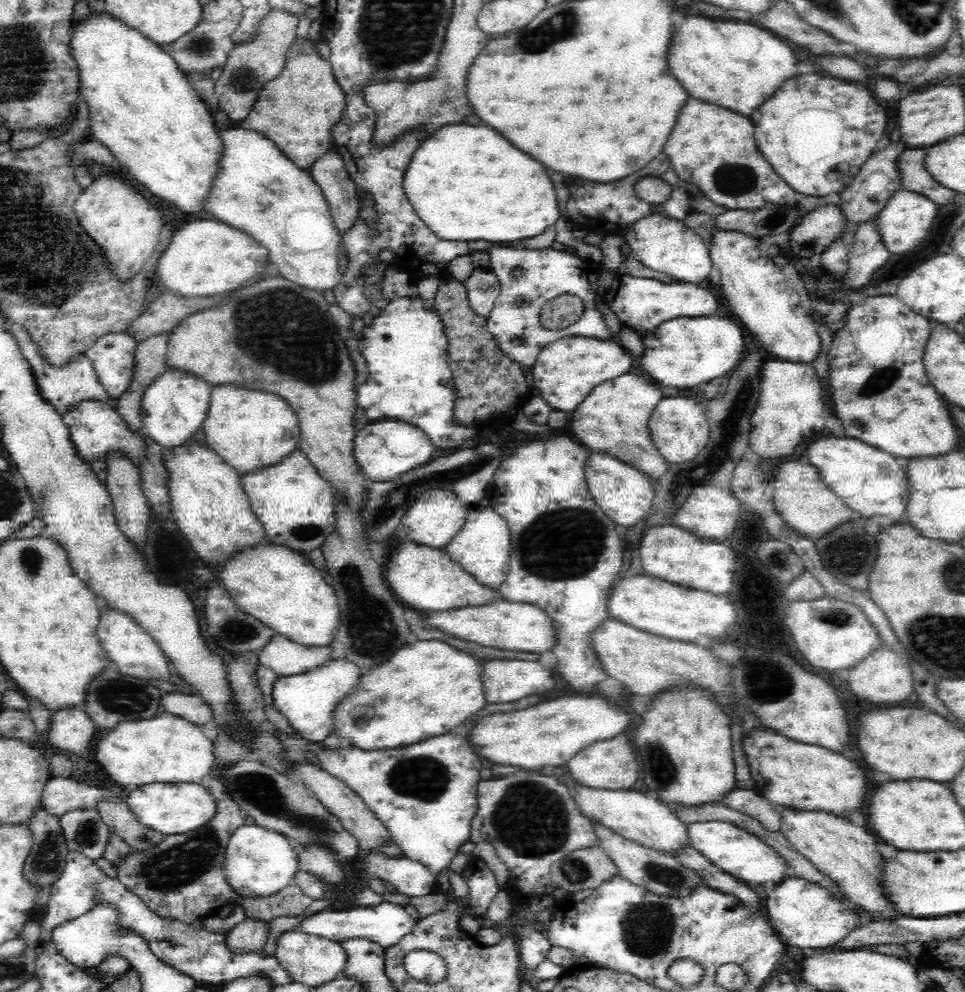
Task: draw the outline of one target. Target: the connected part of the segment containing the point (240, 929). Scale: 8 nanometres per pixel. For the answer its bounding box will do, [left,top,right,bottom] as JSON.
[227,916,269,952]

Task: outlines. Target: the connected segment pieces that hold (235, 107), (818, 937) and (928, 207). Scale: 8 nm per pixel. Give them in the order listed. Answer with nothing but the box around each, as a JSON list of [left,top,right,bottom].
[[215,6,300,122],[767,877,858,948],[874,188,937,255]]

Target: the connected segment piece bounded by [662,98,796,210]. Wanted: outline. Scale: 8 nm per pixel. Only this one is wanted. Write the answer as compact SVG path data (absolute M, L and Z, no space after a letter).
M688 98L676 116L674 130L670 132L662 152L670 158L680 180L698 186L708 200L727 210L754 210L770 202L795 201L794 190L788 188L789 184L772 170L756 148L752 122L728 108Z

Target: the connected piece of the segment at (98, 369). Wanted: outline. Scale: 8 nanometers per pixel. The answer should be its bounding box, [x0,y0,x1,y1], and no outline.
[85,333,139,398]

